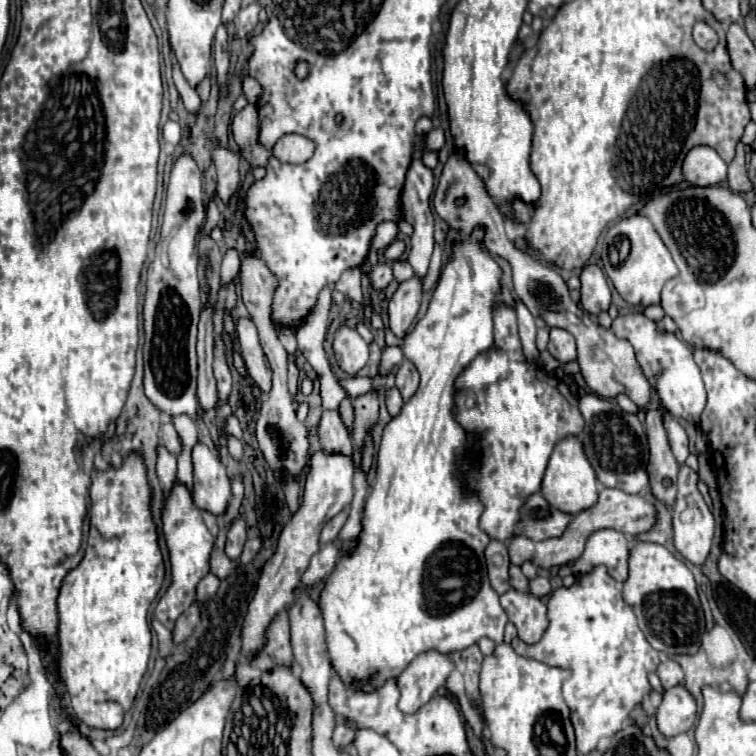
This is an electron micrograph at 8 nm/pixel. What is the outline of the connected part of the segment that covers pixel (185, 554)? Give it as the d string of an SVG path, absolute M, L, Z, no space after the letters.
M175 480L173 488L163 498L161 520L163 520L165 542L167 542L167 548L169 548L171 584L155 606L155 618L159 622L165 622L165 626L171 630L177 616L193 604L195 588L197 588L199 580L209 572L209 554L213 550L215 538L209 534L209 530L207 530L207 526L201 518L201 512L195 508L195 504L191 500L191 492L179 480Z

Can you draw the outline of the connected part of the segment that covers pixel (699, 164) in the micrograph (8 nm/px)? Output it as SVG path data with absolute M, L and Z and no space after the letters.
M695 146L683 160L683 178L693 186L715 186L727 176L727 164L711 146Z

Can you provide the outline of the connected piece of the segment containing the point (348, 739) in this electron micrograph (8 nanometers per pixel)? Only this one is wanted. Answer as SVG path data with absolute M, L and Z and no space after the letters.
M345 724L337 726L335 732L333 732L333 742L335 742L335 746L337 746L339 750L343 750L347 744L351 744L353 738L355 738L355 730L347 728Z

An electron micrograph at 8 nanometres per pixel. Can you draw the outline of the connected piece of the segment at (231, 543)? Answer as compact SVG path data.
M237 516L227 532L227 546L225 546L225 554L233 560L239 560L243 544L247 540L247 532L245 532L245 522L241 516Z

